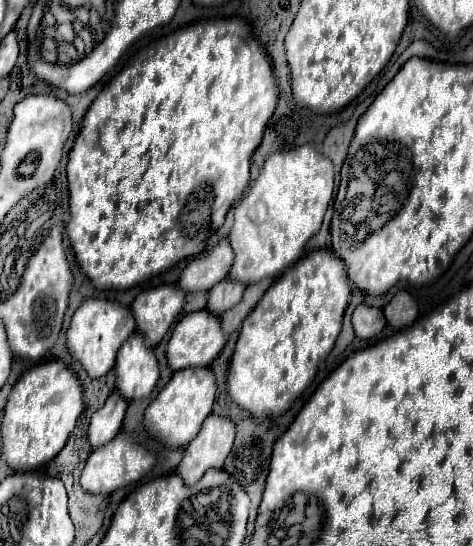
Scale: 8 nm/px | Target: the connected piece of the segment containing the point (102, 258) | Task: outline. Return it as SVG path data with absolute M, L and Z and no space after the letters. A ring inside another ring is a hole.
M228 17L228 19L206 19L198 23L190 23L186 27L180 27L169 35L155 41L155 43L139 50L138 56L125 66L124 69L100 91L100 95L94 99L94 103L88 107L88 113L84 117L82 131L76 137L76 143L70 151L68 159L68 191L70 191L70 221L68 221L68 237L72 243L72 249L76 253L76 261L80 263L82 271L90 277L90 281L98 289L130 289L154 275L164 273L166 269L174 267L178 261L196 255L204 249L208 237L224 223L224 217L228 209L244 195L248 181L250 181L250 159L256 147L262 141L264 129L276 109L278 103L278 85L274 77L272 63L268 59L266 49L258 43L258 39L252 35L248 23L240 17ZM210 23L222 23L226 37L214 37L212 33L206 33L206 25Z

